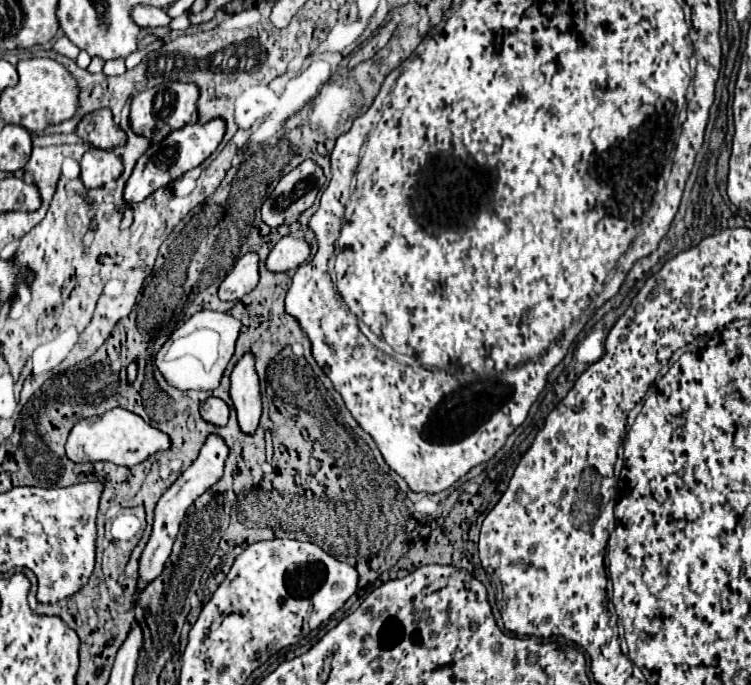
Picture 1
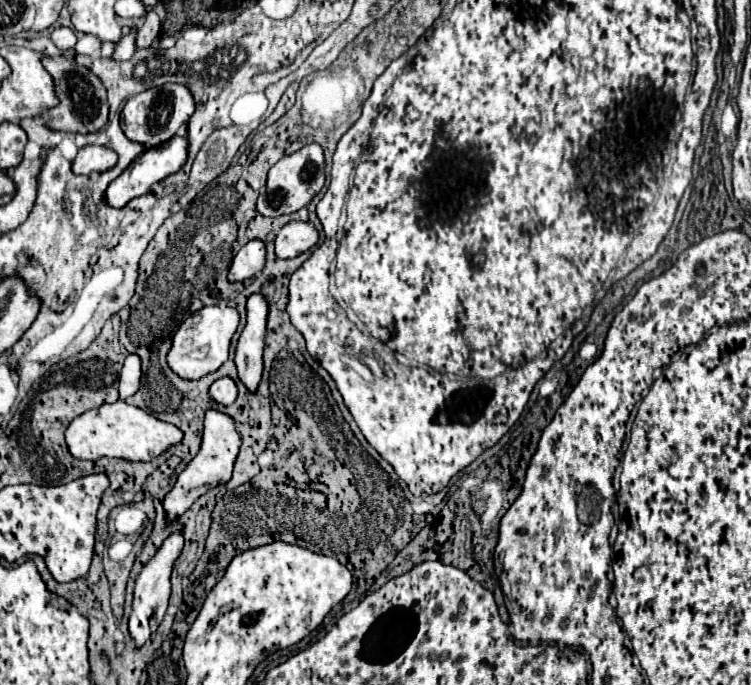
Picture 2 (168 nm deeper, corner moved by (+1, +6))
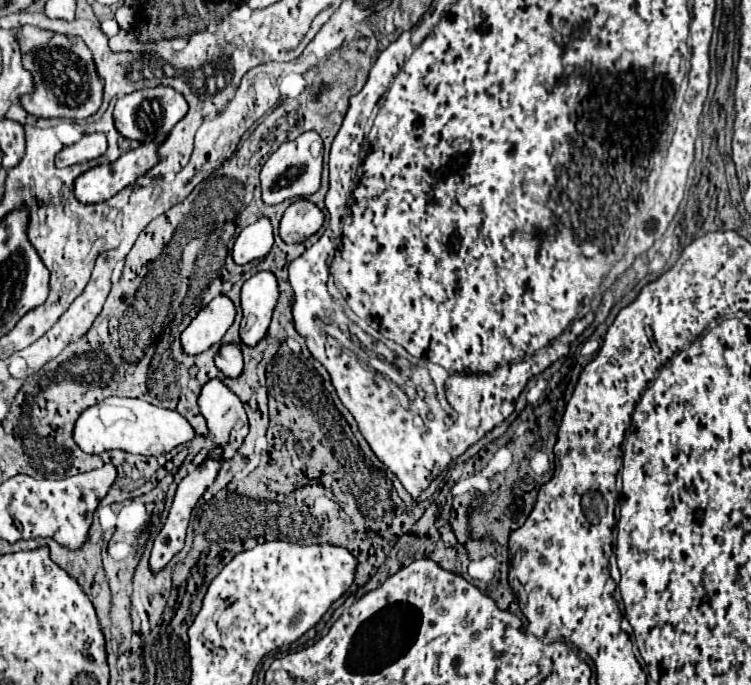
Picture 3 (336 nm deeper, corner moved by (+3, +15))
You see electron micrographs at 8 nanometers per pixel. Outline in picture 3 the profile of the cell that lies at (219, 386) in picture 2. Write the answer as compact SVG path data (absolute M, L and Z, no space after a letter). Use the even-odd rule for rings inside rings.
M224 343L220 347L220 351L216 353L214 361L216 361L216 367L220 369L220 373L226 377L238 377L238 373L242 373L242 365L244 365L242 349L234 343Z

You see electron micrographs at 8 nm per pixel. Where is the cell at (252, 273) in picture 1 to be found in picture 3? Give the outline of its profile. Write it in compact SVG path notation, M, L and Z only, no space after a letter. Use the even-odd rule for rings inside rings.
M260 217L256 223L242 229L242 233L234 243L232 257L238 265L250 263L254 259L262 259L272 249L272 243L274 243L274 233L270 219Z

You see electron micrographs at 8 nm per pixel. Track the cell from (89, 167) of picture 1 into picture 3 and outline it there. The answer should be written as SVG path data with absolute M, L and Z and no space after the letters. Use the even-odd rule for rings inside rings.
M104 133L84 135L80 141L76 141L74 145L64 147L56 155L56 165L58 167L68 167L68 165L74 165L74 163L96 159L106 151L106 147L108 145L106 145L106 135Z

